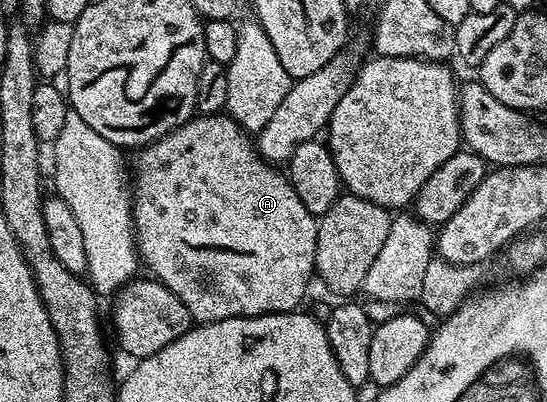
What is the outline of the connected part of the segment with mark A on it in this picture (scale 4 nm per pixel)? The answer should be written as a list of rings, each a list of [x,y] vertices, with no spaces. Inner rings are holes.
[[[217,114],[214,116],[193,115],[182,126],[178,126],[161,140],[146,144],[135,153],[136,176],[134,172],[134,231],[136,234],[136,251],[139,259],[149,268],[151,275],[165,284],[171,292],[182,298],[186,310],[190,310],[193,321],[201,324],[229,320],[239,316],[269,316],[275,312],[295,312],[301,307],[304,295],[308,292],[308,283],[314,280],[316,271],[316,225],[317,217],[306,210],[302,198],[294,190],[287,175],[280,172],[260,155],[253,137],[245,132],[231,116]]]

